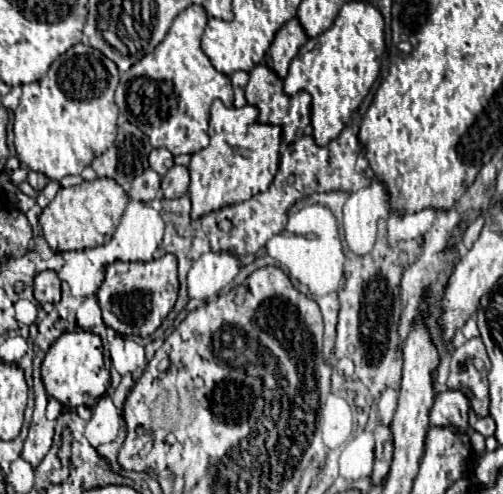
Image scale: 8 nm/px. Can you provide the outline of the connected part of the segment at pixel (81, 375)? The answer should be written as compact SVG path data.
M80 330L64 332L54 340L42 362L42 380L48 396L62 402L66 408L76 408L86 404L90 398L100 398L110 386L110 372L104 366L102 358L102 340L100 336Z

